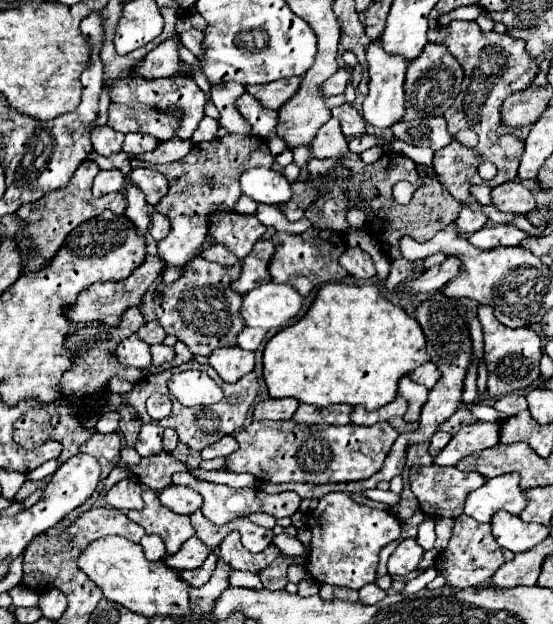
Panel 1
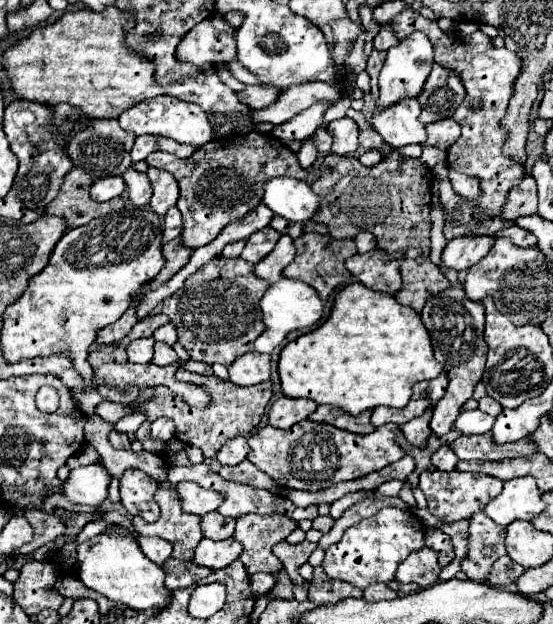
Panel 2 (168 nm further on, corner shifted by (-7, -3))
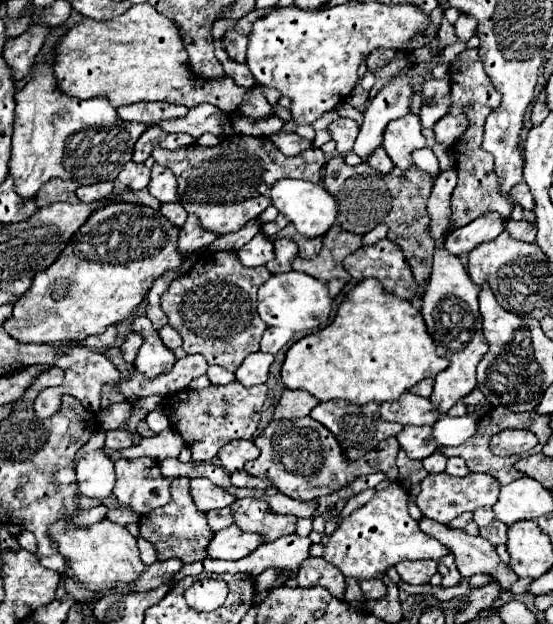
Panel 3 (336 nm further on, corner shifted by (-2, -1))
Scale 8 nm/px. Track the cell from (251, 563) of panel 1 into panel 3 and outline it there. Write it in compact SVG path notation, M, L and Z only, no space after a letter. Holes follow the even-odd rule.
M241 498L241 500L235 500L229 508L235 516L235 524L243 532L257 532L257 534L265 536L267 542L295 532L297 518L273 514L271 508L267 506L267 502L263 502L263 500Z

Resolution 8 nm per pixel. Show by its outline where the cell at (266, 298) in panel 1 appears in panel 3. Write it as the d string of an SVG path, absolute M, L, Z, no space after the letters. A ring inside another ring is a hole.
M295 270L285 274L273 274L259 288L259 298L257 298L257 312L267 326L283 326L291 328L293 332L309 332L325 326L325 322L331 316L331 306L333 298L329 296L327 286L317 278Z

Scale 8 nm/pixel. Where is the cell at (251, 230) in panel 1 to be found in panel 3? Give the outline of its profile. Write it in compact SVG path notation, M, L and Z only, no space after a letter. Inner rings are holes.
M259 234L251 244L241 247L237 255L244 266L263 266L275 258L274 245L265 234Z

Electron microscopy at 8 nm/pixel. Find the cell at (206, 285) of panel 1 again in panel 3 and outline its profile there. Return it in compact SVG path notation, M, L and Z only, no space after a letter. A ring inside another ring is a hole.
M205 250L187 274L177 276L161 296L161 308L183 338L187 354L201 354L207 364L223 366L235 372L245 356L259 352L259 340L267 324L257 314L257 290L271 278L265 266L247 268L239 262L235 252Z

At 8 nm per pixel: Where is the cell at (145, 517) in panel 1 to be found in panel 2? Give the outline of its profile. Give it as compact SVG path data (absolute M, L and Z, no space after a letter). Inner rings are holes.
M160 488L154 494L154 500L160 506L160 518L152 524L144 522L140 516L132 518L132 524L140 536L158 536L172 542L172 558L192 560L194 548L202 538L200 516L182 512L180 500L176 498L174 488Z

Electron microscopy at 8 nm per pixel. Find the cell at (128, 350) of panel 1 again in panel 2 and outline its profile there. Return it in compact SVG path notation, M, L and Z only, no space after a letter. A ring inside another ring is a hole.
M140 338L140 340L132 340L126 348L128 352L128 360L130 362L138 362L138 364L150 364L154 358L154 338Z

